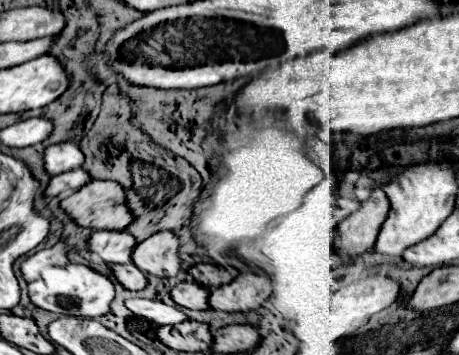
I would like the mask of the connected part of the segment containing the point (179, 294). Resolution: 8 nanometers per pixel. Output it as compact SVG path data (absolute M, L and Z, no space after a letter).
M192 280L176 284L170 294L172 294L172 300L178 306L184 306L184 308L190 308L190 310L208 310L210 308L208 306L210 290L196 286L196 282L192 282Z

